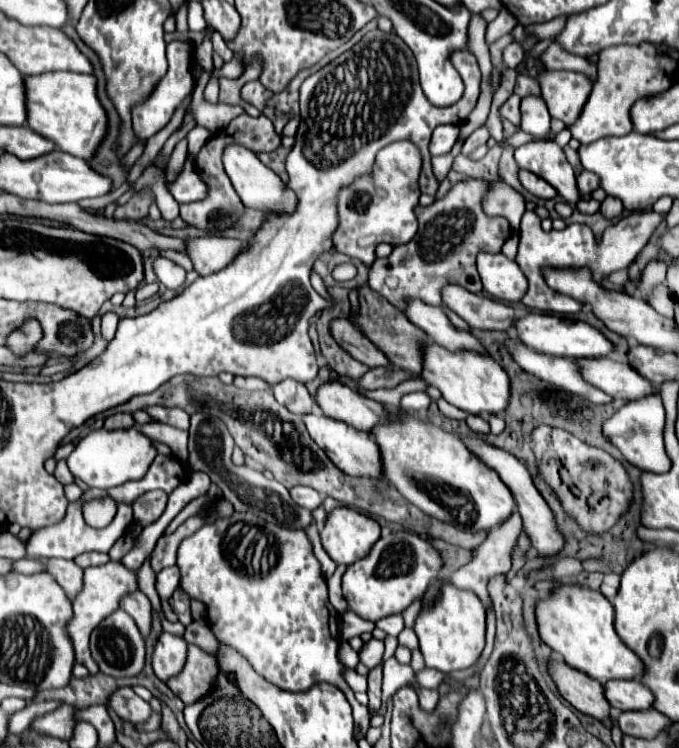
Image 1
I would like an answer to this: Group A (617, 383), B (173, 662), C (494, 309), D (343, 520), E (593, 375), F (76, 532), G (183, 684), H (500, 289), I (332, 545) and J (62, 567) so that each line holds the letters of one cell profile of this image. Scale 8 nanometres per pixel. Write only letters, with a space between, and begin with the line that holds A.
A E
B
C
D I
F
G
H
J

